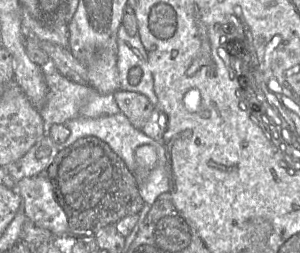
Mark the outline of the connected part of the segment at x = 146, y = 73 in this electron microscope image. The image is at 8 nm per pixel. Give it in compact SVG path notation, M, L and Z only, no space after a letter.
M122 24L117 34L117 68L121 90L141 93L158 107L146 50L139 34L130 36Z

